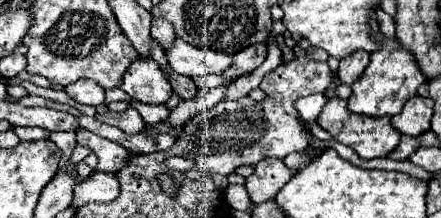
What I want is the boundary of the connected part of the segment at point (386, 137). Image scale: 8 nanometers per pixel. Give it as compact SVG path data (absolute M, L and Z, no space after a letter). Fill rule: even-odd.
M331 98L321 116L319 116L319 124L323 130L327 130L333 138L337 138L341 144L353 148L361 158L383 158L383 156L389 156L399 140L401 140L401 132L395 130L391 126L391 116L385 116L385 118L369 118L369 116L363 116L363 114L353 114L351 110L347 110L347 100L341 100L341 98Z

